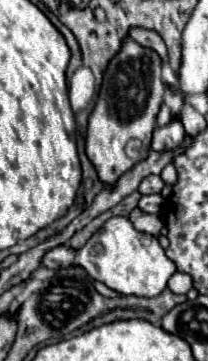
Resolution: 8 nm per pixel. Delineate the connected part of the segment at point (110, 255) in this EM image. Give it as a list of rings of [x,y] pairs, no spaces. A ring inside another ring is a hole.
[[[124,216],[110,218],[82,248],[58,246],[44,254],[42,262],[48,268],[66,268],[66,266],[82,266],[94,280],[104,282],[108,288],[124,294],[124,296],[144,296],[156,298],[164,288],[168,278],[176,272],[176,264],[164,254],[164,248],[158,246],[158,240],[138,232],[132,222]]]

